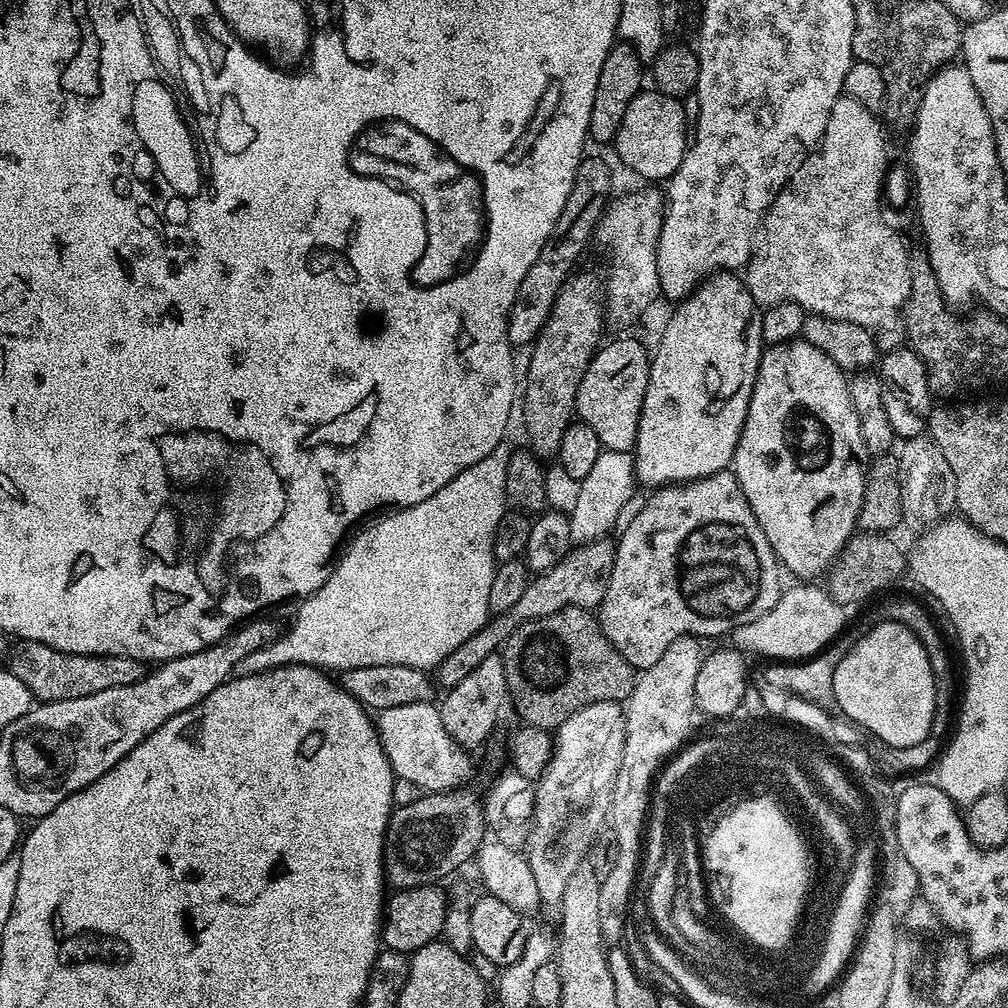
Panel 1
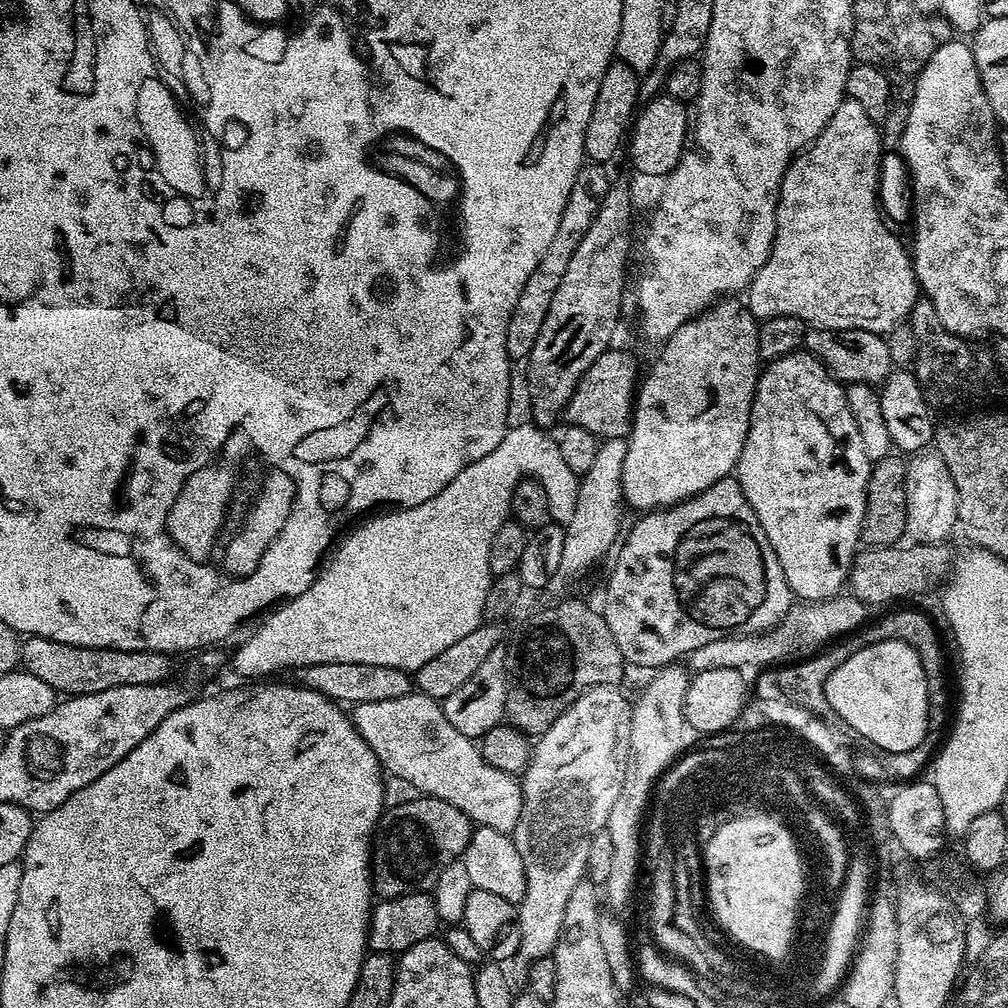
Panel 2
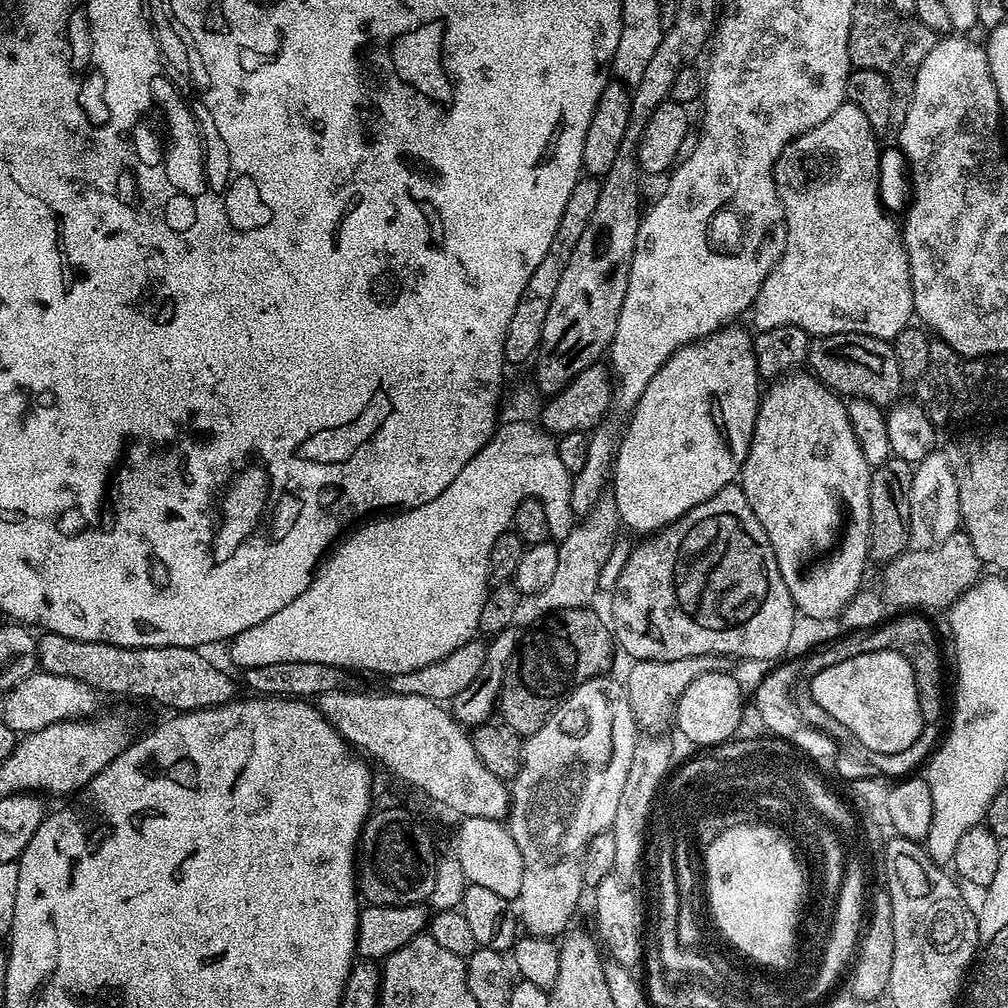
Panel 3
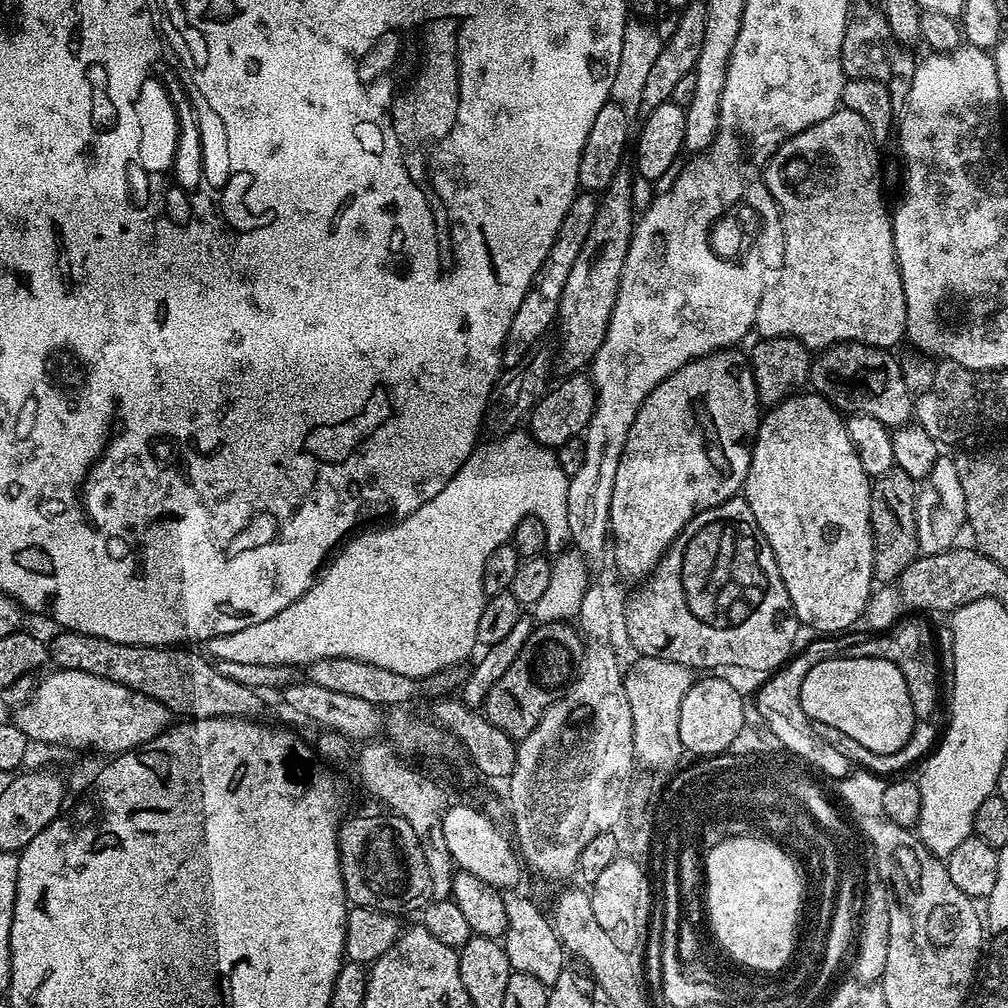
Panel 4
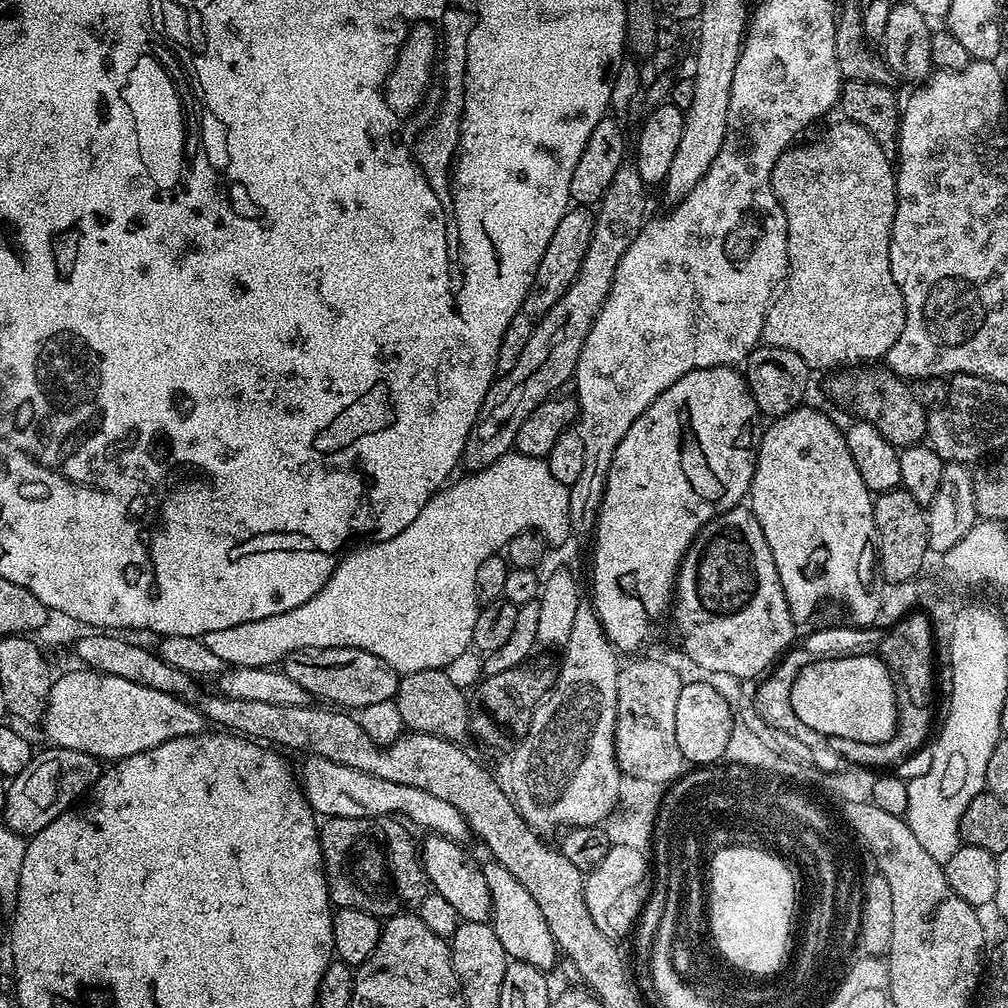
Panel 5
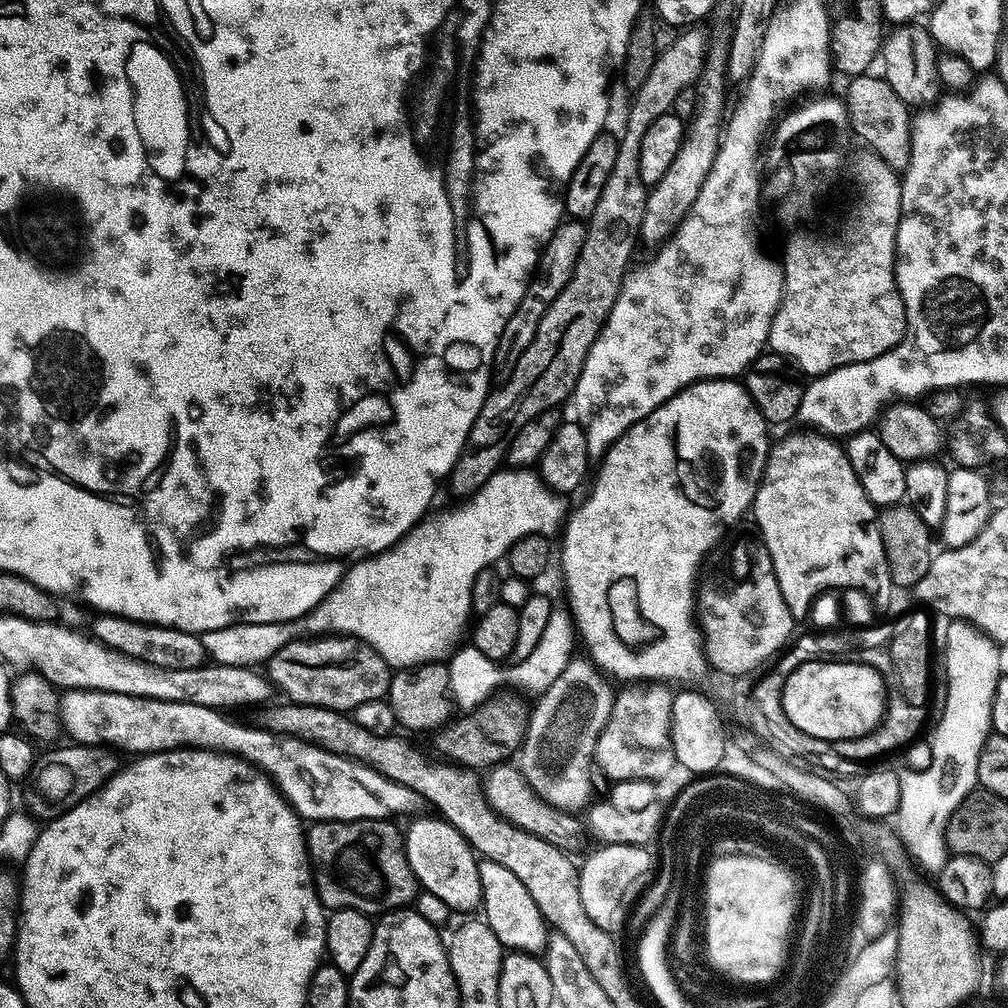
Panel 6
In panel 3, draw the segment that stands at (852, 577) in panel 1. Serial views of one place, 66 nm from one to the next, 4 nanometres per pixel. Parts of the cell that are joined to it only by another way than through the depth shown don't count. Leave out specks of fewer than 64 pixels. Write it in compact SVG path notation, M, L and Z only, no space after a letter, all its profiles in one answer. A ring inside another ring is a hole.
M959 530L942 544L932 549L909 548L895 560L887 561L883 568L884 573L880 576L878 588L886 597L889 607L900 608L896 610L928 610L924 608L944 608L943 610L948 610L965 590L971 588L977 580L981 579L984 563L975 554L974 548L970 545L969 536L963 530Z

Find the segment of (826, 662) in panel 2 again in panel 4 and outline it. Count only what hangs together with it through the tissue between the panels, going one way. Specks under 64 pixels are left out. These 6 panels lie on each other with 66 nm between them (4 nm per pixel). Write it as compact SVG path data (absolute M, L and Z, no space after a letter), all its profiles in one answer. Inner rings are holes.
M901 618L886 634L872 634L868 637L869 640L850 648L851 655L887 656L894 666L898 666L898 670L902 670L902 678L906 678L916 717L935 717L936 707L940 704L940 664L936 661L936 640L932 637L931 626L924 620Z

